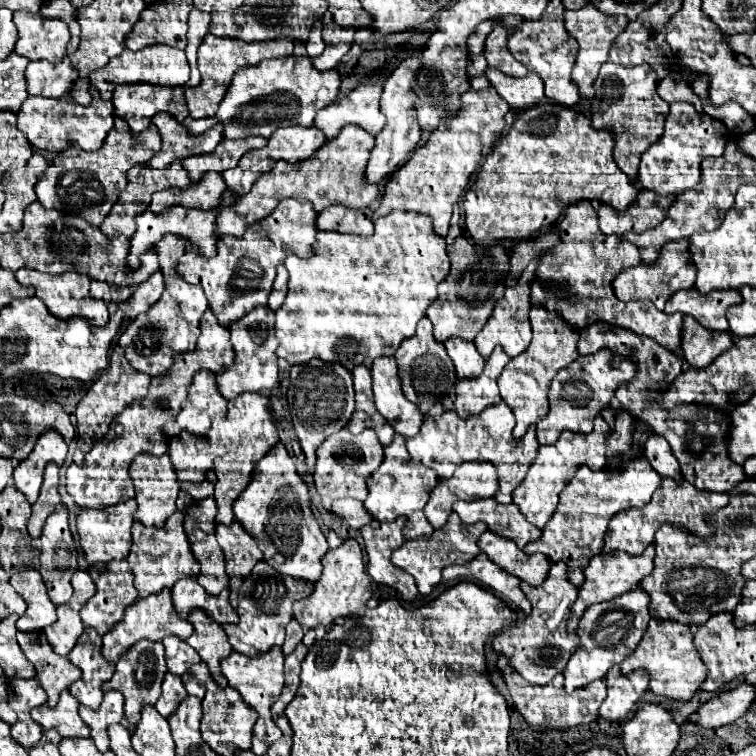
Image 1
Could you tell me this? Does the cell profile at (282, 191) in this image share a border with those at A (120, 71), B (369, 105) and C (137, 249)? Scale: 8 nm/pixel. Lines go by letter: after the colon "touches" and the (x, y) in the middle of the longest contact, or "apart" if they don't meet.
A: apart
B: touches (354, 125)
C: touches (215, 225)

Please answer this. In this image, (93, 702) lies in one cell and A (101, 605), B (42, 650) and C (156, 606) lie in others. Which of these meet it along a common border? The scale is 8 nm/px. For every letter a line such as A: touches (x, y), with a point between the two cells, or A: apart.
A: touches (95, 629)
B: touches (78, 667)
C: touches (102, 654)

